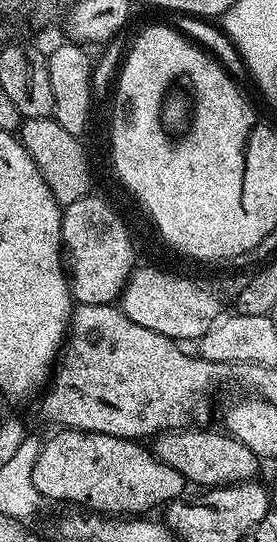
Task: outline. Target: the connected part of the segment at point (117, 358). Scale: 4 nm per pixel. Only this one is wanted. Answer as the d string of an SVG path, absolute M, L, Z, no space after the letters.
M117 304L78 305L70 314L70 327L60 360L41 394L42 417L55 421L62 429L131 439L153 439L169 429L188 429L209 422L206 420L210 417L210 396L225 379L227 366L199 356L189 357L182 349L185 348L174 338L132 323Z

